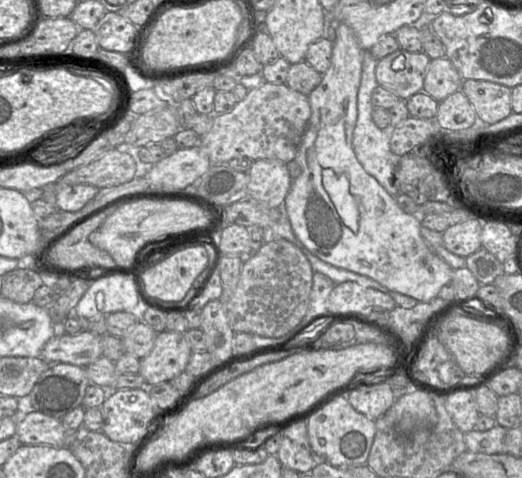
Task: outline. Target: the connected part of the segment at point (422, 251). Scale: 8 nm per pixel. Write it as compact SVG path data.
M331 21L331 37L333 39L331 64L328 70L322 75L320 84L308 95L311 116L295 157L295 160L301 167L301 173L292 181L291 188L283 203L283 212L289 219L294 234L303 246L324 262L367 276L387 287L389 290L413 297L419 302L433 301L438 297L441 288L447 283L452 282L454 270L432 250L421 235L422 224L420 217L404 212L396 202L396 198L390 195L373 176L368 174L358 161L353 150L352 139L357 122L357 94L361 82L365 50L360 46L351 28L345 23L335 23Z

